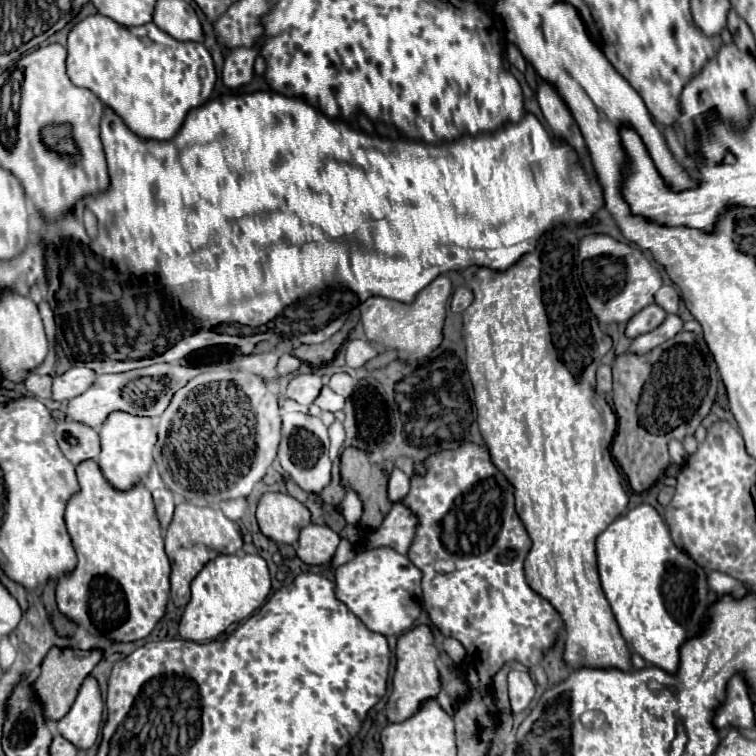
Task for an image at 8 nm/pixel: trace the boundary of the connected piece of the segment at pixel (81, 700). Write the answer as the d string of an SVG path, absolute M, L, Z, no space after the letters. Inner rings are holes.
M87 676L71 710L59 720L59 724L55 724L55 730L59 730L59 734L71 744L75 744L79 750L87 750L95 744L99 736L101 712L103 700L99 684L95 678Z

